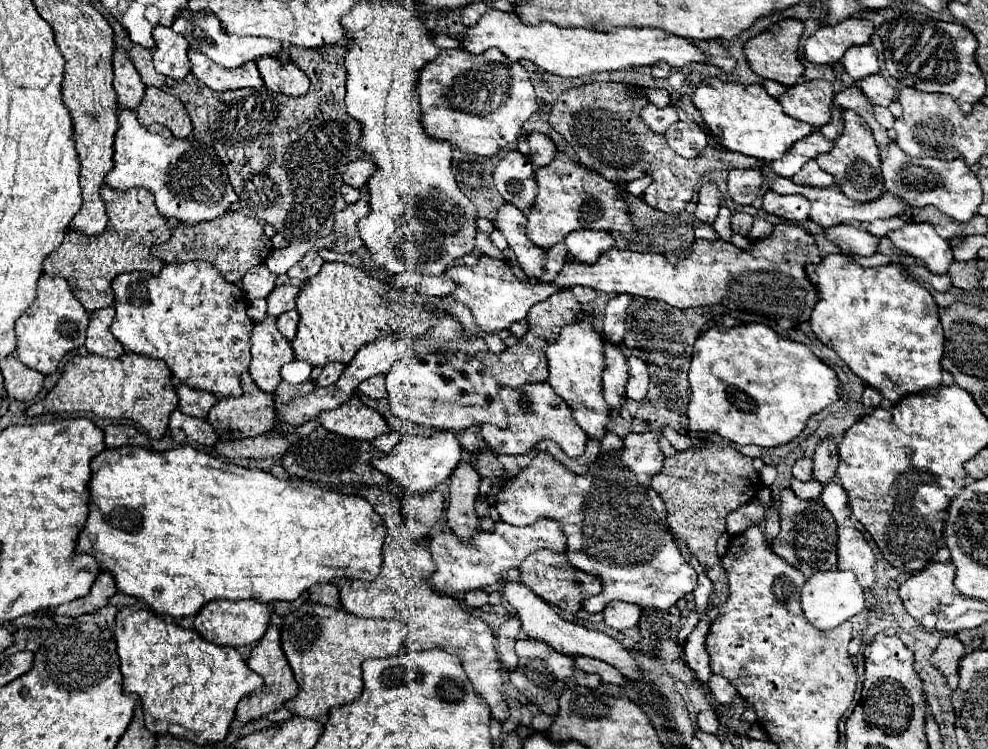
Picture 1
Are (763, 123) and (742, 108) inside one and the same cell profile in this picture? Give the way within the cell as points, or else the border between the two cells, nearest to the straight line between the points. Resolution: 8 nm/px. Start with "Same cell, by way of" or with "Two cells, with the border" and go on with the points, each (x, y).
Same cell, by way of (753, 116)

